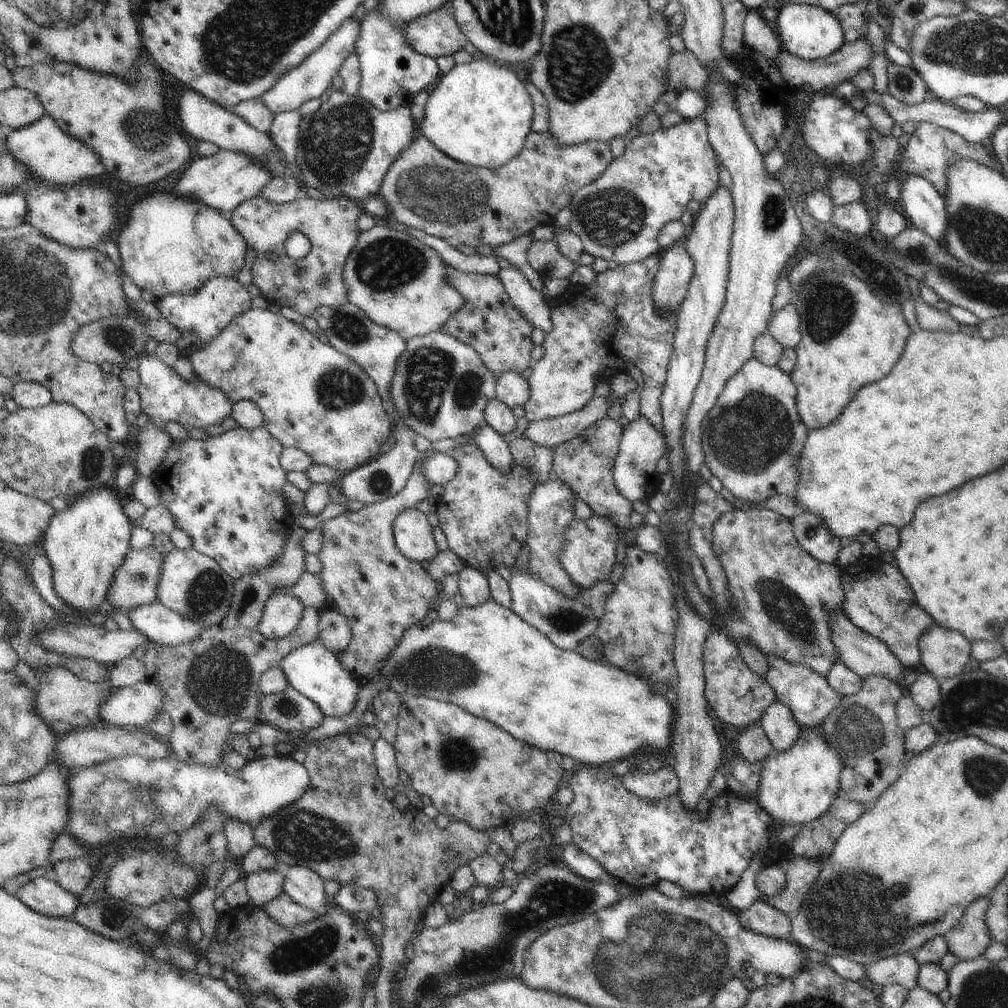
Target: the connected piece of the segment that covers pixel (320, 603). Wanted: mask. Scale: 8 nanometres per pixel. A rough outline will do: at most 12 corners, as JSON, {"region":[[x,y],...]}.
{"region":[[304,571],[288,590],[306,607],[328,608],[331,598],[323,589],[320,575]]}

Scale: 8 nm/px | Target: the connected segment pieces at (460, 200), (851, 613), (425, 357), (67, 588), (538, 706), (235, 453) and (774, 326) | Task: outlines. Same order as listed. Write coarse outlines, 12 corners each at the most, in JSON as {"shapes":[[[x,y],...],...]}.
{"shapes":[[[530,131],[497,169],[418,134],[379,194],[450,246],[554,225],[613,161],[609,142]],[[879,557],[841,569],[844,614],[906,671],[936,622]],[[442,331],[407,341],[391,397],[416,434],[483,422],[495,374]],[[114,487],[52,517],[53,587],[103,612],[133,526]],[[492,598],[377,673],[587,766],[671,746],[652,683]],[[264,425],[172,439],[150,476],[235,581],[294,523]],[[791,302],[766,332],[785,349],[801,341],[800,317]]]}

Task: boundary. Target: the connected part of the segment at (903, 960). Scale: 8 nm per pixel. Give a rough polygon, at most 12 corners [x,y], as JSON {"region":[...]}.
{"region":[[914,953],[867,964],[869,985],[917,986]]}

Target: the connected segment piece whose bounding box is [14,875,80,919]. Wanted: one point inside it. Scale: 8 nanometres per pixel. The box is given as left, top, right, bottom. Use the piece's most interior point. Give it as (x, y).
(44, 894)

